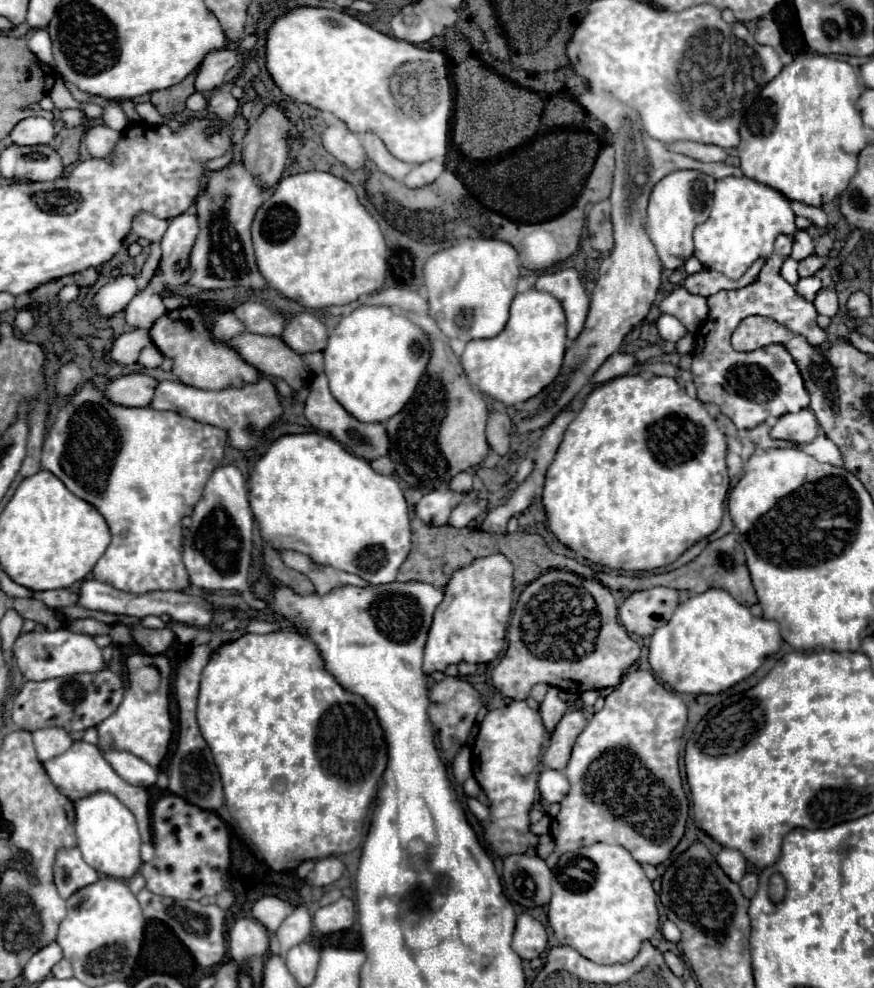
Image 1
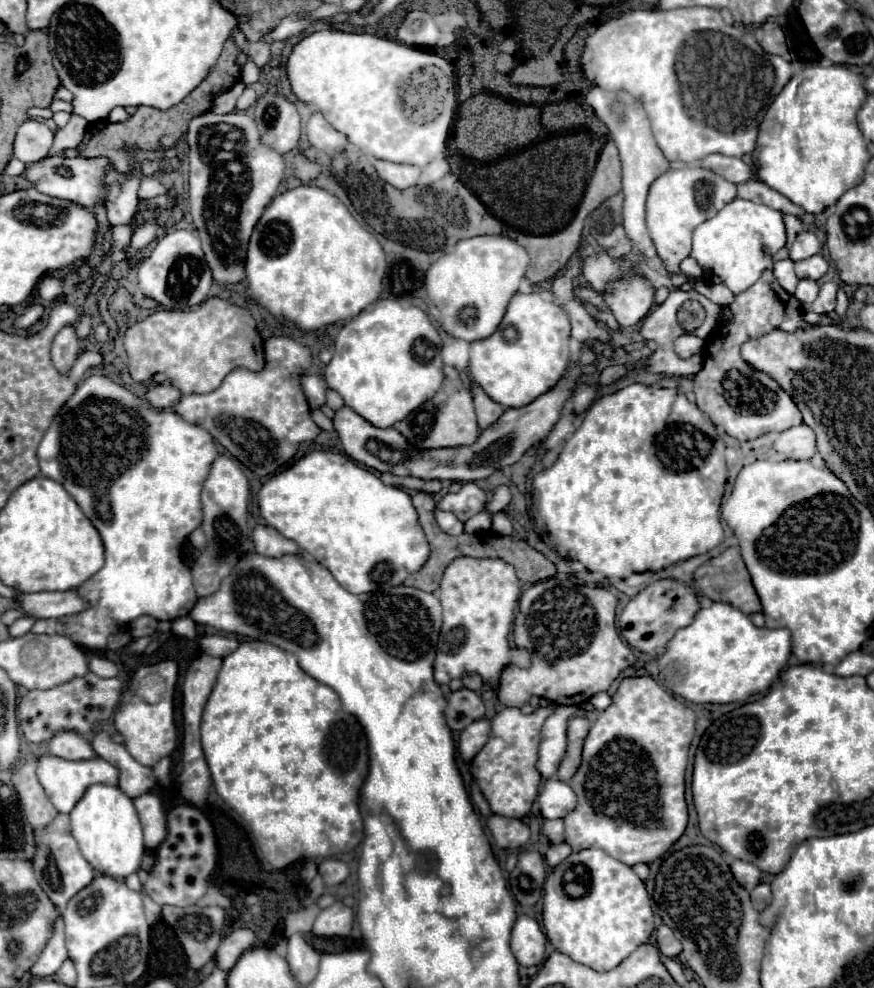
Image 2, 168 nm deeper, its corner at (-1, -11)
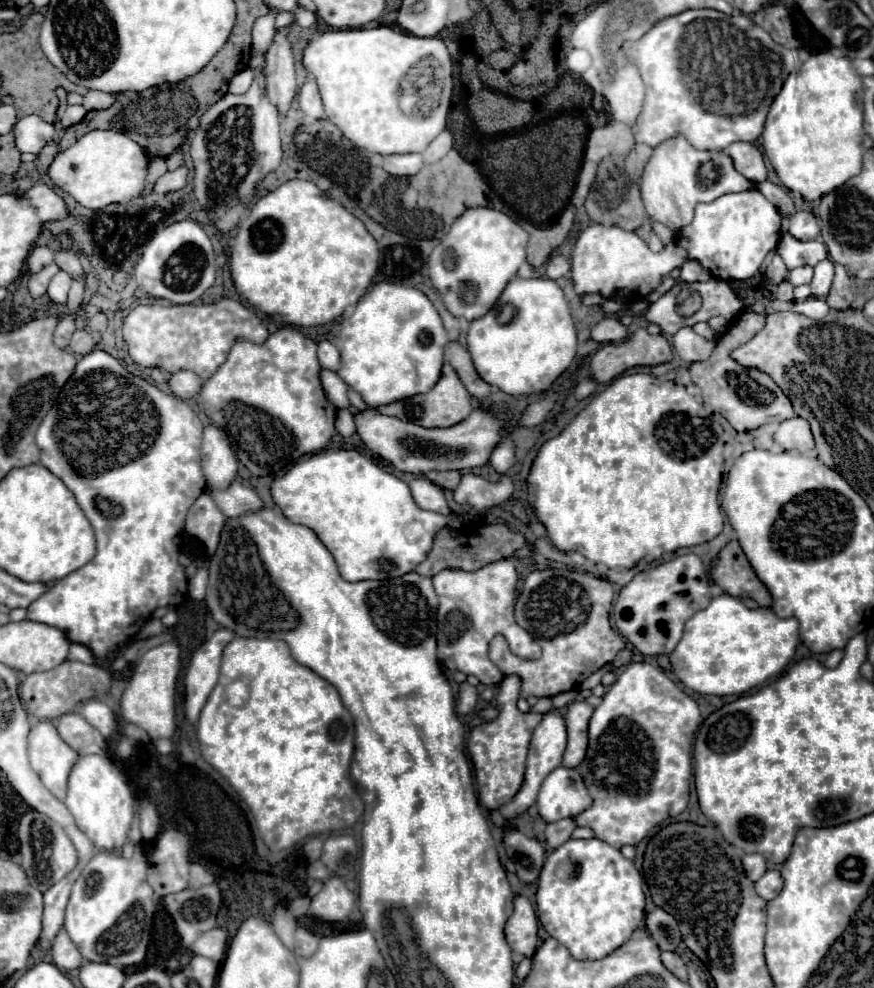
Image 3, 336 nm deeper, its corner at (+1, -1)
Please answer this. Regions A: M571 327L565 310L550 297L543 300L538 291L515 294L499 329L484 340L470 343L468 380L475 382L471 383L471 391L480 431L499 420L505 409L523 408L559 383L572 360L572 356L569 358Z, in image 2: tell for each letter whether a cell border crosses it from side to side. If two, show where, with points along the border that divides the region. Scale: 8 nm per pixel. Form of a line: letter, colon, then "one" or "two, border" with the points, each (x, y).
A: two, border (473, 386), (479, 386), (492, 399), (505, 408)

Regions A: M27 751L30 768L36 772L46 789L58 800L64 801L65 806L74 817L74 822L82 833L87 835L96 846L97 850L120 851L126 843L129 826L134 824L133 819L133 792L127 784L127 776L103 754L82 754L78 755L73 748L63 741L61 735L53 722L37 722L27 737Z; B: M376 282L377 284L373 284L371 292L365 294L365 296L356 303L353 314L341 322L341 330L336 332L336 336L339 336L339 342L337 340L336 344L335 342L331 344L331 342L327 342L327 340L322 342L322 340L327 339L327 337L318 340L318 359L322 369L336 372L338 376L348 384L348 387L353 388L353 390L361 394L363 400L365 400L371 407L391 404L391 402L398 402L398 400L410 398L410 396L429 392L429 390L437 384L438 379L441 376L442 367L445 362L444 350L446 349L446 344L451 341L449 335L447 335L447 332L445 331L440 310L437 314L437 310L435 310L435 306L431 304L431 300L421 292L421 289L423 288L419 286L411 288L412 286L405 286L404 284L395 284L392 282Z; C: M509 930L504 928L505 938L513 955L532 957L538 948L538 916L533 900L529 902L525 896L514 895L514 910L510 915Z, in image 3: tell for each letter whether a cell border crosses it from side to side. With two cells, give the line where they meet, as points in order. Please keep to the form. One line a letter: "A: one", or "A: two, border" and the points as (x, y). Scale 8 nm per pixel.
A: two, border (78, 755), (68, 774), (64, 801)
B: two, border (336, 343), (340, 356), (340, 365), (337, 372)
C: one

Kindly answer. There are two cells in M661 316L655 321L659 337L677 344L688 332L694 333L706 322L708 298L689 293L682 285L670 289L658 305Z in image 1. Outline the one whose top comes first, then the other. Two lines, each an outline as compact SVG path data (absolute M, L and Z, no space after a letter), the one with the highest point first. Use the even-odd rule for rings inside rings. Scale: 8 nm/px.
M682 285L677 289L670 289L667 297L658 305L661 315L676 317L694 333L706 322L709 313L708 298L703 295L689 293Z
M661 315L658 320L655 321L655 326L659 337L663 340L677 344L678 341L689 332L687 327L684 327L681 321L670 315Z

